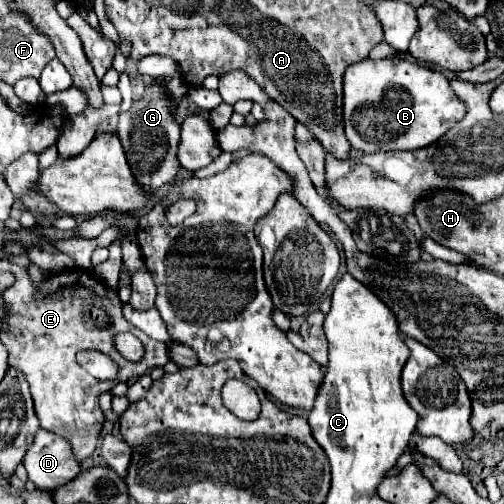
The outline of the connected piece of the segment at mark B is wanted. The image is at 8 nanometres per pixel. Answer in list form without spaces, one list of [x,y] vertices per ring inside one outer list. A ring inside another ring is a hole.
[[[362,60],[352,64],[344,76],[344,130],[352,148],[366,154],[380,150],[418,150],[438,140],[464,116],[464,104],[456,98],[444,74],[408,60]]]

